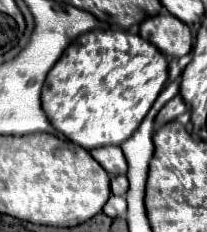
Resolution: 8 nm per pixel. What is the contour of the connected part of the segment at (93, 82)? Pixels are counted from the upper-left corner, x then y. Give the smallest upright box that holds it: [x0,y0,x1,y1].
[41,29,169,149]

